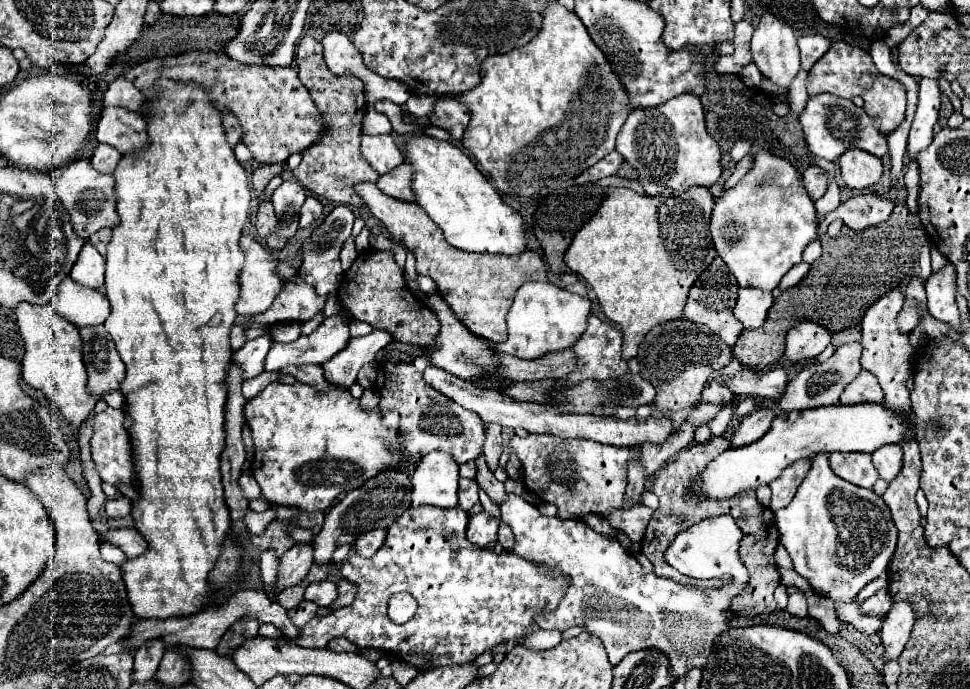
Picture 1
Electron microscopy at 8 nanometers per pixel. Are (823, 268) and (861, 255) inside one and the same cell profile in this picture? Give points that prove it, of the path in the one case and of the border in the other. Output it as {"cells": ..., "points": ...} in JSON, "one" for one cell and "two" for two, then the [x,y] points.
{"cells":"one","points":[[839,253]]}

